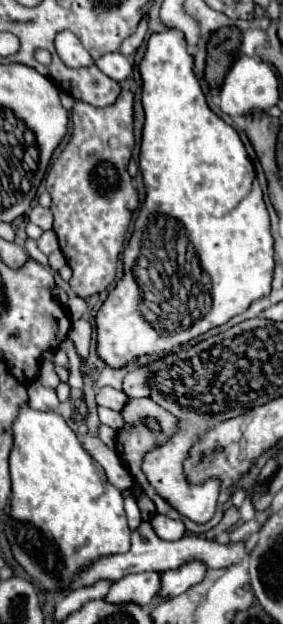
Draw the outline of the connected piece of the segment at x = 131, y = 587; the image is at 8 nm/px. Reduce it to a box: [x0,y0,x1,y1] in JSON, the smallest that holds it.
[104,573,160,607]

